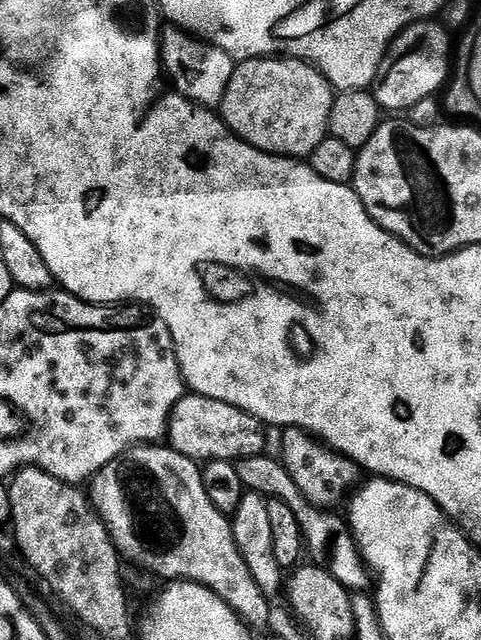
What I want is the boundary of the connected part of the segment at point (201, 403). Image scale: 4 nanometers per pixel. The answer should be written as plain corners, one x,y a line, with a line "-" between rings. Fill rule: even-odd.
186,393
181,396
169,418
167,443
188,459
238,461
254,458
266,450
264,430
266,431
266,428
260,419
243,409
235,409
235,405
227,405
211,397

